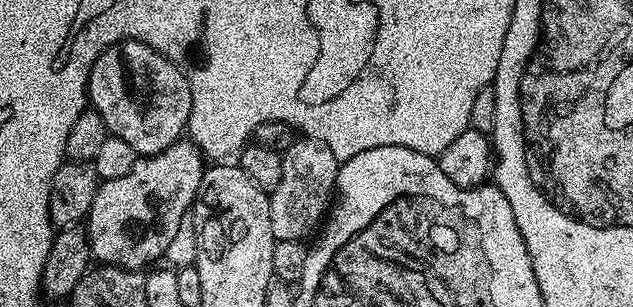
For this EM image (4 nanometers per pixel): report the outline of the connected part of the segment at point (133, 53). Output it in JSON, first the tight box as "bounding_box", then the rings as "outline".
{"bounding_box":[87,40,191,157],"outline":[[[138,40],[118,41],[96,59],[87,80],[87,95],[90,108],[96,109],[105,123],[108,134],[120,137],[132,147],[136,155],[151,157],[168,149],[174,141],[184,136],[187,120],[191,114],[191,88],[182,68],[166,57],[166,52],[156,46],[146,45]]]}

